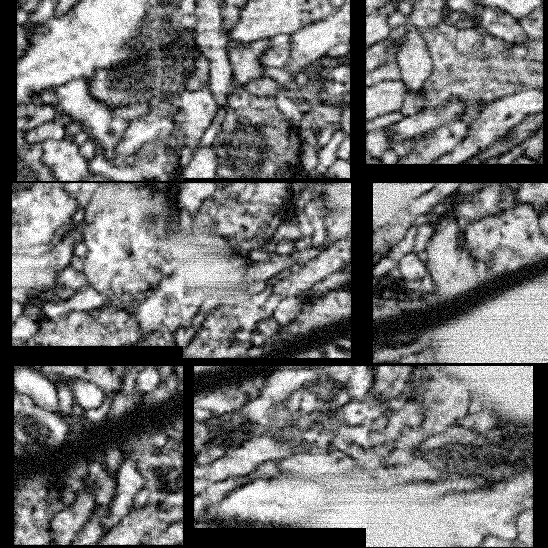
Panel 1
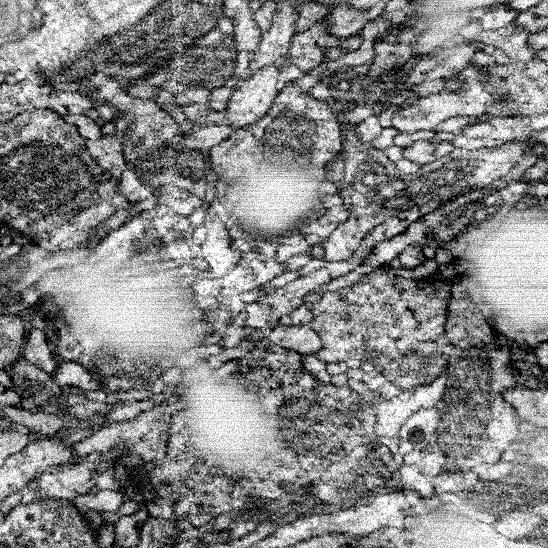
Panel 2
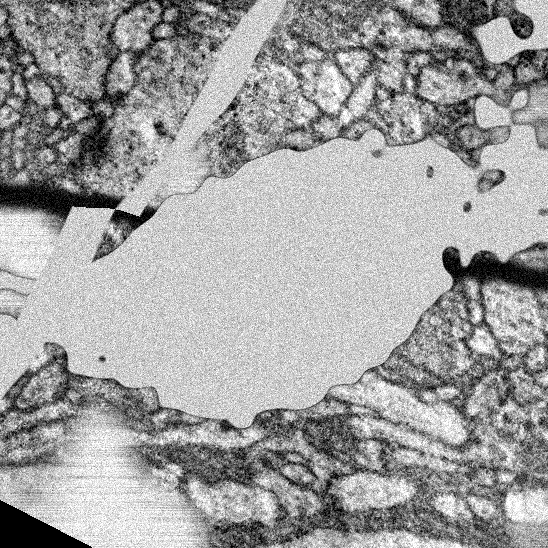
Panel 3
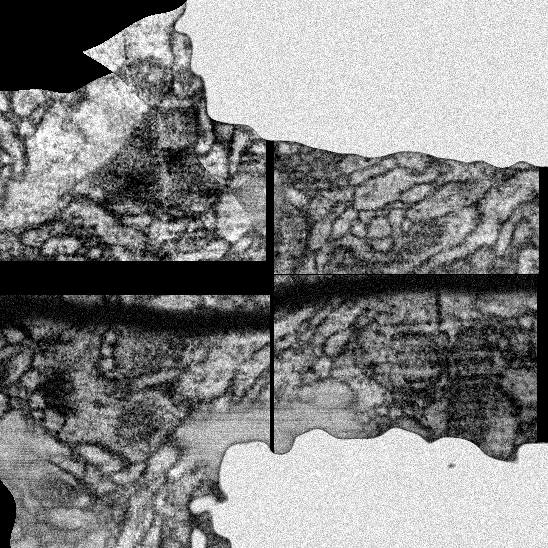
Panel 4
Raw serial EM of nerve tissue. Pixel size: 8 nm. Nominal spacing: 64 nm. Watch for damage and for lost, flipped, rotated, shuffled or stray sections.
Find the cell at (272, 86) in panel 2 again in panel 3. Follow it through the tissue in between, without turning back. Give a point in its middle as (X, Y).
(327, 85)

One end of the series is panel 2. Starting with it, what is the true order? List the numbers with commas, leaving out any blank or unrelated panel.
2, 4, 1, 3

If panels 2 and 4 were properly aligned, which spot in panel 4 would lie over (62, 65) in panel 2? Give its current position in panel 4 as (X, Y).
(51, 206)

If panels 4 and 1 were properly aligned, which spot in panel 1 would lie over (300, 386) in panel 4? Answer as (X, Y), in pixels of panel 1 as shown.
(249, 343)

